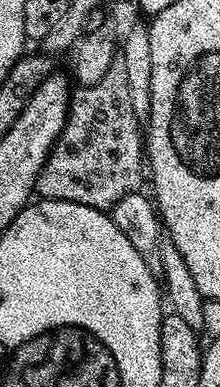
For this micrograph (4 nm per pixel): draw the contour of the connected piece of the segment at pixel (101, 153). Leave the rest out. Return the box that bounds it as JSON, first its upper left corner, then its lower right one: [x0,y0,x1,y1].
[36,59,144,210]

